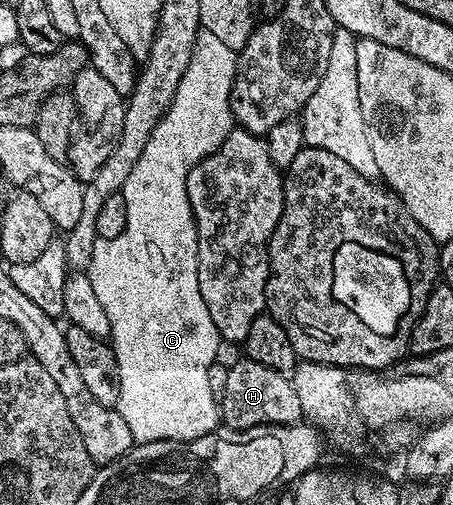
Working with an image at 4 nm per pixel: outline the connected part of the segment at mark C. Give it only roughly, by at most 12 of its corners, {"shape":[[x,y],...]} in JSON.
{"shape":[[199,30],[88,274],[135,443],[220,426],[191,167],[235,130]]}

